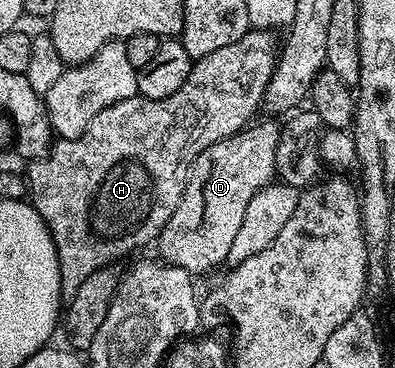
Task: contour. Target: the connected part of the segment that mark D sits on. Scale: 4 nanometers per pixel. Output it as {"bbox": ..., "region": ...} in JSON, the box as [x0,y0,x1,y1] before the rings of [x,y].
{"bbox":[157,117,281,275],"region":[[[269,117],[265,121],[258,120],[235,136],[212,144],[196,157],[183,198],[157,240],[158,256],[162,260],[194,275],[228,260],[248,204],[263,186],[272,184],[276,178],[275,152],[281,132],[280,124],[271,120]]]}

